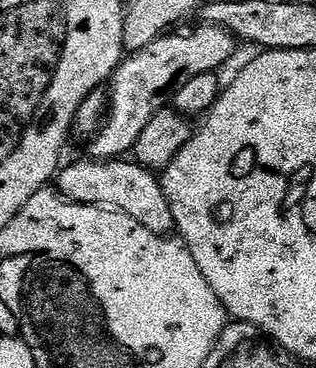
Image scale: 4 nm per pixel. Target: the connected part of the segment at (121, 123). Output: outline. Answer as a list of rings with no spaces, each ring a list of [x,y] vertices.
[[[205,22],[199,25],[199,28],[194,28],[191,32],[182,32],[179,36],[163,34],[157,40],[148,42],[148,46],[129,53],[118,65],[108,81],[108,107],[102,126],[89,141],[89,144],[91,143],[89,155],[93,159],[117,160],[133,153],[136,138],[140,138],[144,126],[148,126],[148,122],[152,122],[154,115],[167,107],[168,94],[173,93],[174,89],[184,82],[188,82],[188,78],[196,78],[196,74],[217,73],[218,68],[224,67],[233,58],[236,37],[232,33]]]

